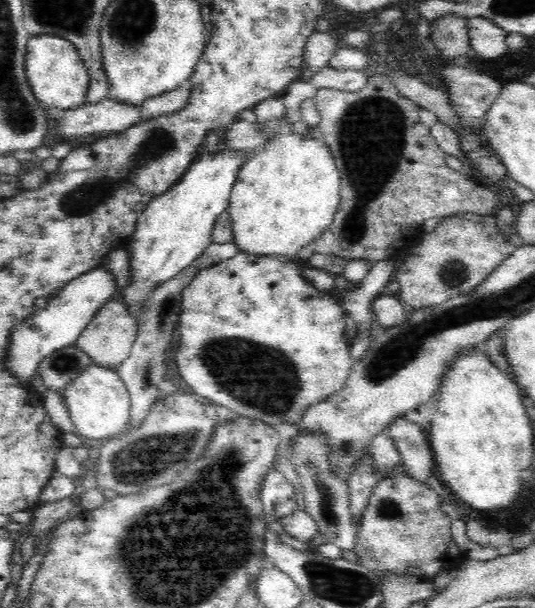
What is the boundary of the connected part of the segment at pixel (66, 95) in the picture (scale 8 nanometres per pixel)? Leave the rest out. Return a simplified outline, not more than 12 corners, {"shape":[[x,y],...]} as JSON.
{"shape":[[31,36],[26,76],[43,106],[86,102],[90,74],[66,38]]}

